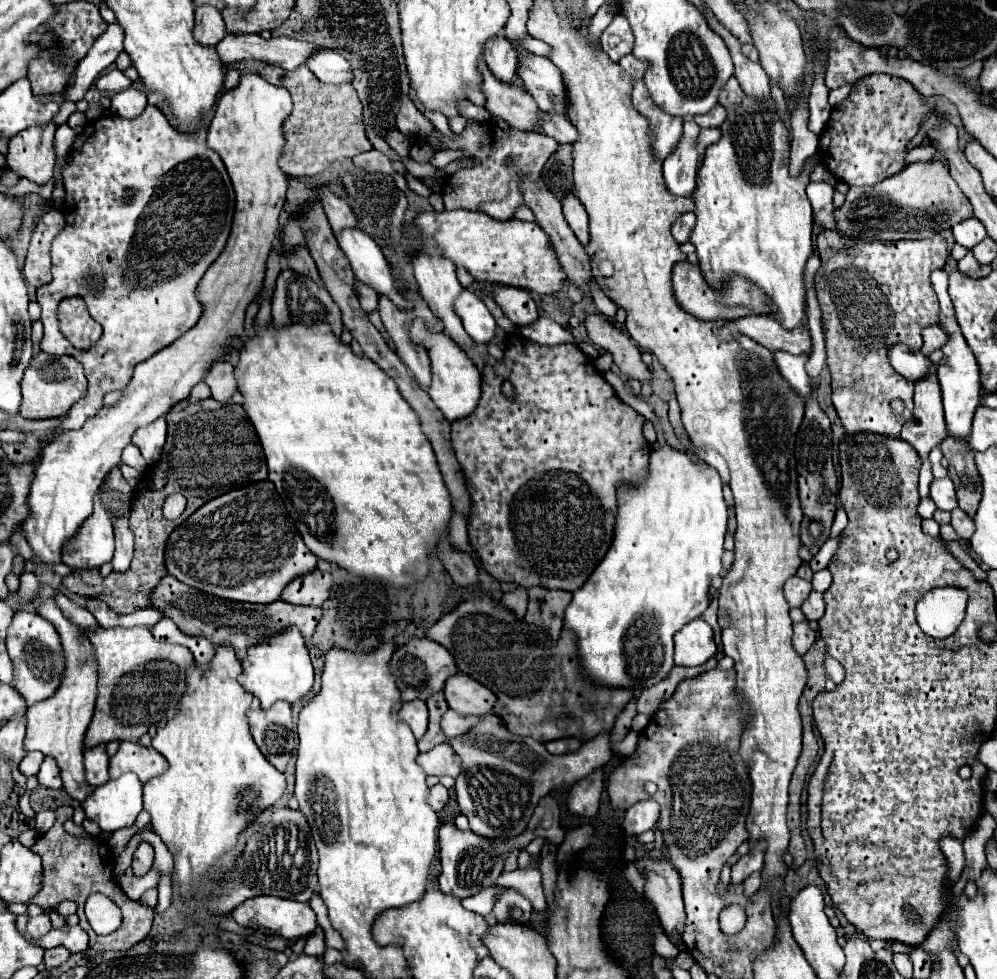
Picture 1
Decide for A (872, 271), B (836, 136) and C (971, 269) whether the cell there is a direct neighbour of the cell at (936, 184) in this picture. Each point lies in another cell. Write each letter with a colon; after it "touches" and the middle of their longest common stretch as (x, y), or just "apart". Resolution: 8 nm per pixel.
A: touches (883, 240)
B: touches (879, 181)
C: apart

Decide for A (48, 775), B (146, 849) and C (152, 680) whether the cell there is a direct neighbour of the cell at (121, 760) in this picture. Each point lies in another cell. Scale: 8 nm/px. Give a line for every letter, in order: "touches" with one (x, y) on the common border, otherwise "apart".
A: apart
B: apart
C: touches (130, 741)

